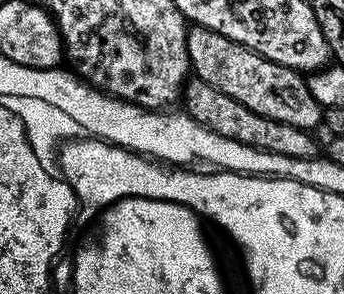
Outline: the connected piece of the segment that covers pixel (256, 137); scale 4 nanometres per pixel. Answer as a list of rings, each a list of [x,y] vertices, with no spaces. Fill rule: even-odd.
[[[190,77],[185,80],[183,88],[184,114],[190,115],[196,123],[202,123],[211,133],[219,133],[219,137],[227,137],[227,141],[239,141],[239,145],[254,147],[256,151],[270,151],[272,155],[282,155],[288,159],[318,158],[317,143],[310,132],[299,129],[295,125],[287,125],[283,121],[271,121],[259,113],[251,113],[247,105],[239,105],[235,97],[227,97],[227,93],[219,93],[215,85],[207,85],[207,81]]]

